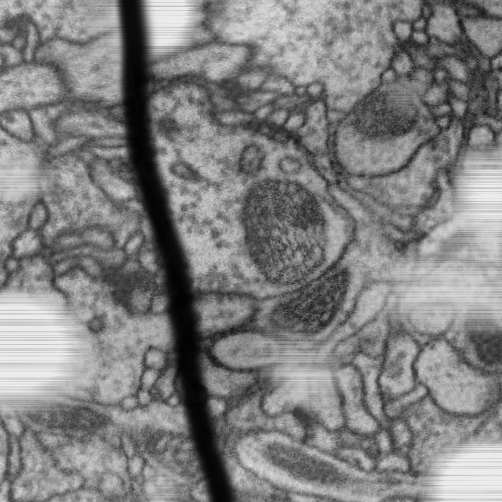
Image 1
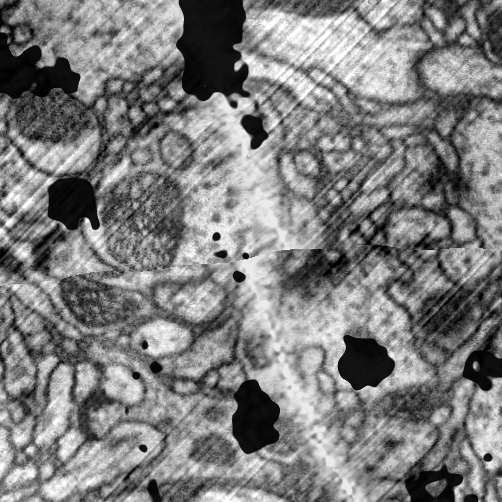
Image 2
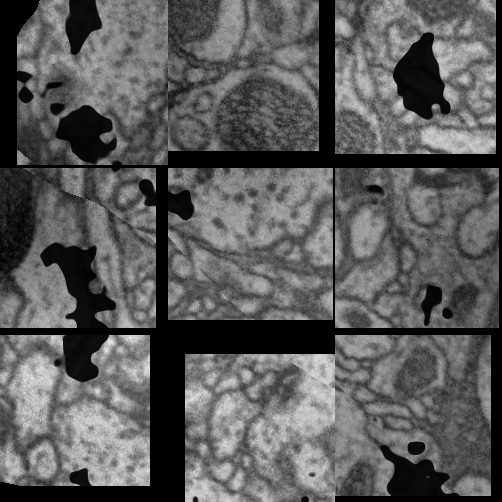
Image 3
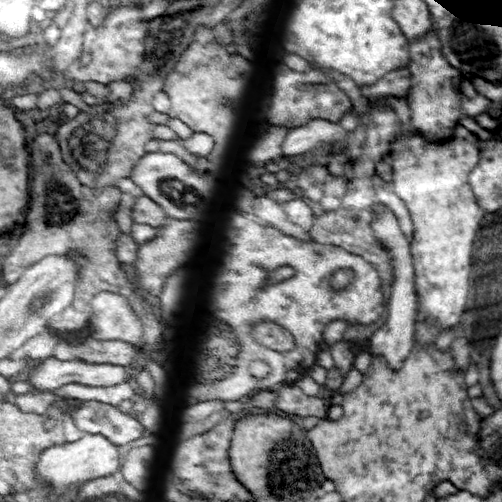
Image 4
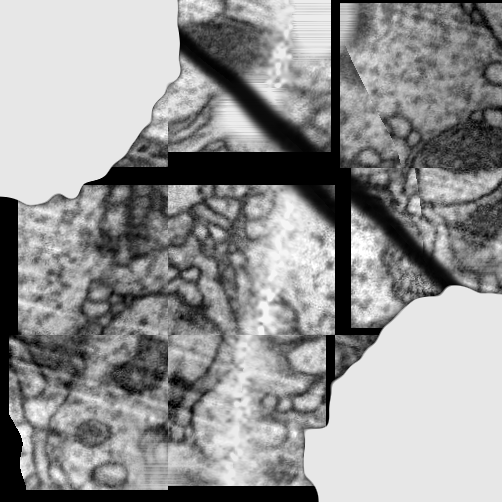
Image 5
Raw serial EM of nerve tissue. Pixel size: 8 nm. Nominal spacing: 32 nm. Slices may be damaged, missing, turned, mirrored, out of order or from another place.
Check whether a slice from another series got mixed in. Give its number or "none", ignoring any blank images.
none

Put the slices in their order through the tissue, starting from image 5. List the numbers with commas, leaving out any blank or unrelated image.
5, 3, 2, 4, 1

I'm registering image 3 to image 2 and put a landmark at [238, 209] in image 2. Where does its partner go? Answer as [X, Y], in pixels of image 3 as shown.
[241, 209]

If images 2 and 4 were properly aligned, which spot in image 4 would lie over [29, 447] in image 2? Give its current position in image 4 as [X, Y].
[21, 389]

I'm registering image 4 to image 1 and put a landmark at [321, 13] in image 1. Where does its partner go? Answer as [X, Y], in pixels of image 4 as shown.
[407, 438]

